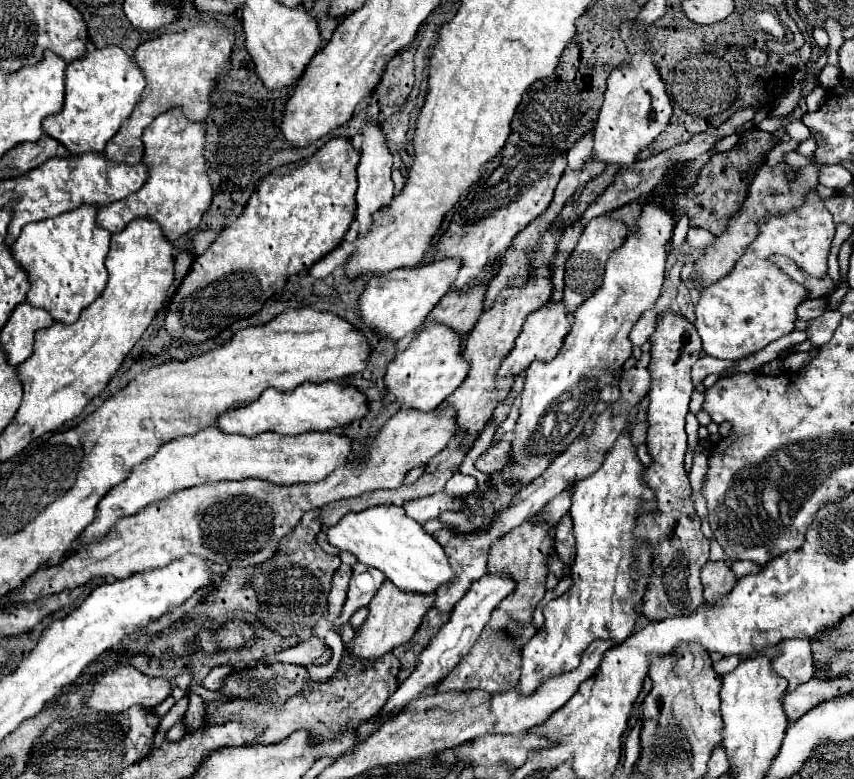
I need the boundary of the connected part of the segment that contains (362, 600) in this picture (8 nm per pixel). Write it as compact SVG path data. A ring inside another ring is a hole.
M355 563L353 565L353 577L349 583L347 601L343 605L341 617L335 623L335 629L339 629L343 623L347 623L359 607L367 607L383 581L385 581L385 575L381 571L367 567L367 565L361 565L361 563Z

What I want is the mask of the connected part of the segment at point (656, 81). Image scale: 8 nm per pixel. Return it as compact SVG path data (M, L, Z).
M637 21L631 27L635 37L641 35L645 51L627 53L627 61L623 61L609 73L605 103L593 131L593 159L605 165L617 165L619 169L629 169L637 161L637 155L655 141L655 137L667 127L671 119L671 101L665 93L661 75L653 65L653 51L647 37L651 27L651 23L647 25Z

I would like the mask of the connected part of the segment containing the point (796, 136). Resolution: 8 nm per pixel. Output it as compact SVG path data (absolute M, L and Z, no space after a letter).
M801 120L788 123L785 126L785 131L789 134L791 139L798 142L803 142L812 136L810 130L802 123Z

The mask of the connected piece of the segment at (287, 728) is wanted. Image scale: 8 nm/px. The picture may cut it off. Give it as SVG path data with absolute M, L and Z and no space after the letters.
M349 655L341 659L339 669L331 679L325 683L313 683L307 691L301 691L299 695L291 697L285 705L273 709L267 703L255 703L255 701L207 701L205 711L205 725L223 725L229 721L239 721L245 725L263 725L265 731L253 741L245 743L249 745L273 745L283 739L287 739L291 733L303 729L307 731L311 741L331 741L339 739L343 731L355 731L361 723L373 719L381 707L387 703L387 699L395 693L397 683L395 675L399 671L399 661L395 661L393 655L385 655L385 659L375 661L361 661L351 659Z

